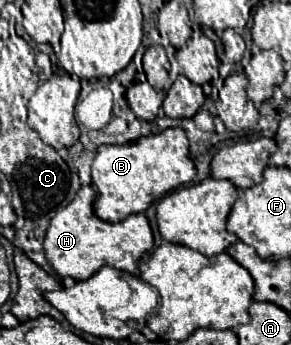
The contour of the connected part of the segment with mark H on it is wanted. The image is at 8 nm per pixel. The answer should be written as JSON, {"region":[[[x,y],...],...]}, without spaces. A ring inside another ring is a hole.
{"region":[[[82,186],[74,200],[54,214],[44,236],[44,256],[50,268],[60,276],[70,276],[74,280],[86,280],[102,266],[112,266],[116,270],[138,276],[138,260],[144,252],[154,246],[152,230],[144,214],[132,214],[118,224],[104,222],[94,216],[94,190]]]}

